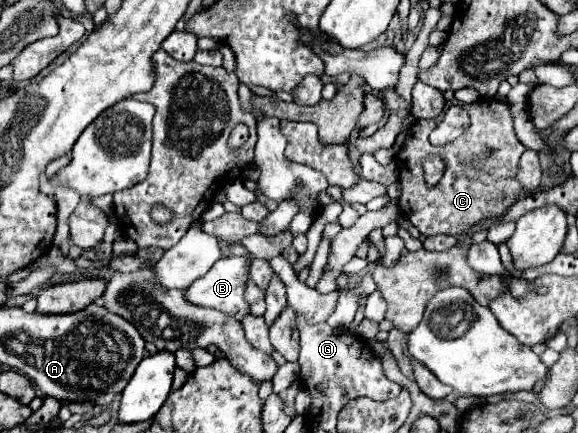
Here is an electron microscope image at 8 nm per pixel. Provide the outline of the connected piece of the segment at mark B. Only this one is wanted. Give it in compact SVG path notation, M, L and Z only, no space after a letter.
M225 257L219 259L201 279L197 279L195 283L191 283L185 289L185 299L193 305L199 307L211 307L217 311L223 311L225 315L231 315L235 319L243 319L249 313L249 305L243 299L243 289L245 289L245 281L247 281L247 259L245 257Z

